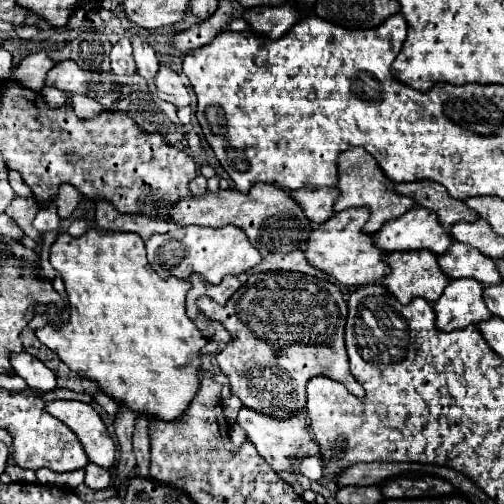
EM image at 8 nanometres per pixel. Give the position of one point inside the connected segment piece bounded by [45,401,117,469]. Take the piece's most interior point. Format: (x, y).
(81, 418)

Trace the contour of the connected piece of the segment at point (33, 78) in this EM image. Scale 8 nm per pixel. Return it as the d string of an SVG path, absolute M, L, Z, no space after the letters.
M41 51L41 53L33 53L27 59L23 59L21 65L15 69L15 75L25 77L23 85L39 92L44 87L45 77L48 71L51 71L51 67L55 67L55 61L51 61L47 53Z

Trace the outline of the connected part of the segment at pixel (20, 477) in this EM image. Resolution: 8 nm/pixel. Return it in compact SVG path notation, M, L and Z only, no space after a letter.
M9 465L9 467L7 467L7 473L9 473L11 477L13 477L14 482L19 483L37 482L35 471L31 471L29 469L23 469L21 467L17 467L17 465Z

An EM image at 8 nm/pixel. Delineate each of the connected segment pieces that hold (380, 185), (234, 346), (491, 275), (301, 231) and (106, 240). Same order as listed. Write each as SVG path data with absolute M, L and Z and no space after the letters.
M353 147L347 149L339 155L337 159L337 173L339 173L339 181L337 181L337 189L339 189L339 199L335 201L335 211L343 211L349 207L367 207L369 209L369 219L365 223L363 233L375 233L385 221L395 219L399 215L403 215L405 211L409 211L415 201L401 197L393 191L395 183L389 181L381 169L377 167L377 161L361 147Z
M335 311L335 331L331 331L331 343L283 343L275 333L237 327L231 331L233 339L217 355L217 363L229 379L231 393L237 395L245 407L275 419L289 419L305 407L305 385L317 375L339 381L353 395L363 397L365 391L361 383L357 383L349 371L349 359L345 351L345 319L347 311Z
M453 241L451 247L443 255L437 255L437 263L449 279L471 277L483 283L485 287L501 283L501 277L493 259L485 257L483 253L475 251L473 247L465 243Z
M257 183L255 187L251 187L247 195L239 193L237 189L227 189L217 193L207 191L201 197L191 195L187 199L179 199L179 203L173 203L169 207L167 219L173 221L175 225L201 225L213 229L227 227L227 225L241 227L249 237L249 241L261 251L261 255L271 251L289 253L289 251L303 249L313 227L311 221L305 219L301 207L287 195L287 191L265 183Z
M87 231L85 235L81 235L79 239L69 237L67 233L59 233L57 241L51 247L51 265L55 267L55 271L61 273L65 287L67 287L67 297L69 297L69 305L71 305L71 323L63 325L61 329L55 329L53 325L45 325L43 329L37 331L37 339L51 349L71 371L79 373L85 379L91 379L97 383L99 391L103 391L105 395L109 395L113 401L117 401L119 405L127 407L129 411L133 411L135 415L147 415L147 417L155 417L161 421L175 421L179 417L185 415L189 403L193 401L195 393L199 391L199 369L201 369L201 347L207 345L207 339L203 339L203 335L197 331L195 323L187 317L185 313L185 295L191 289L189 281L171 277L167 281L163 281L147 263L145 257L145 245L143 239L135 233L105 233L101 235L99 231Z

